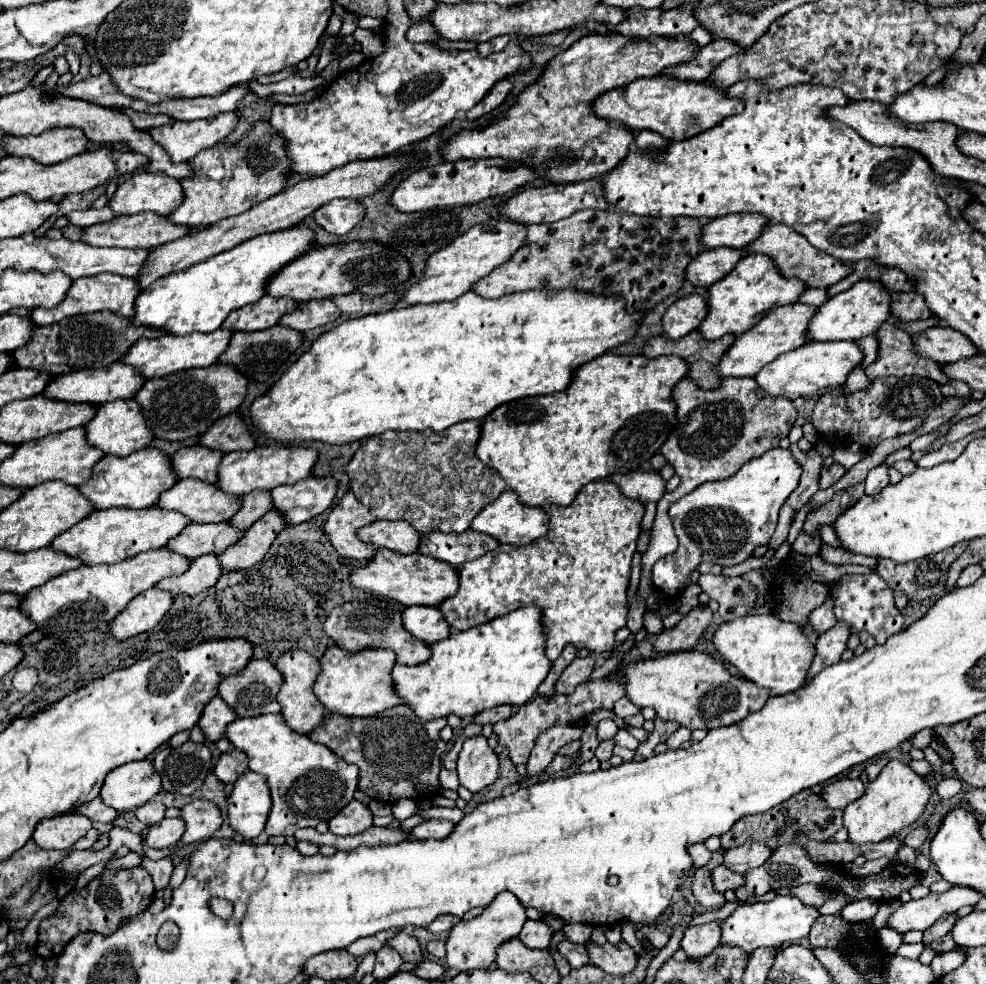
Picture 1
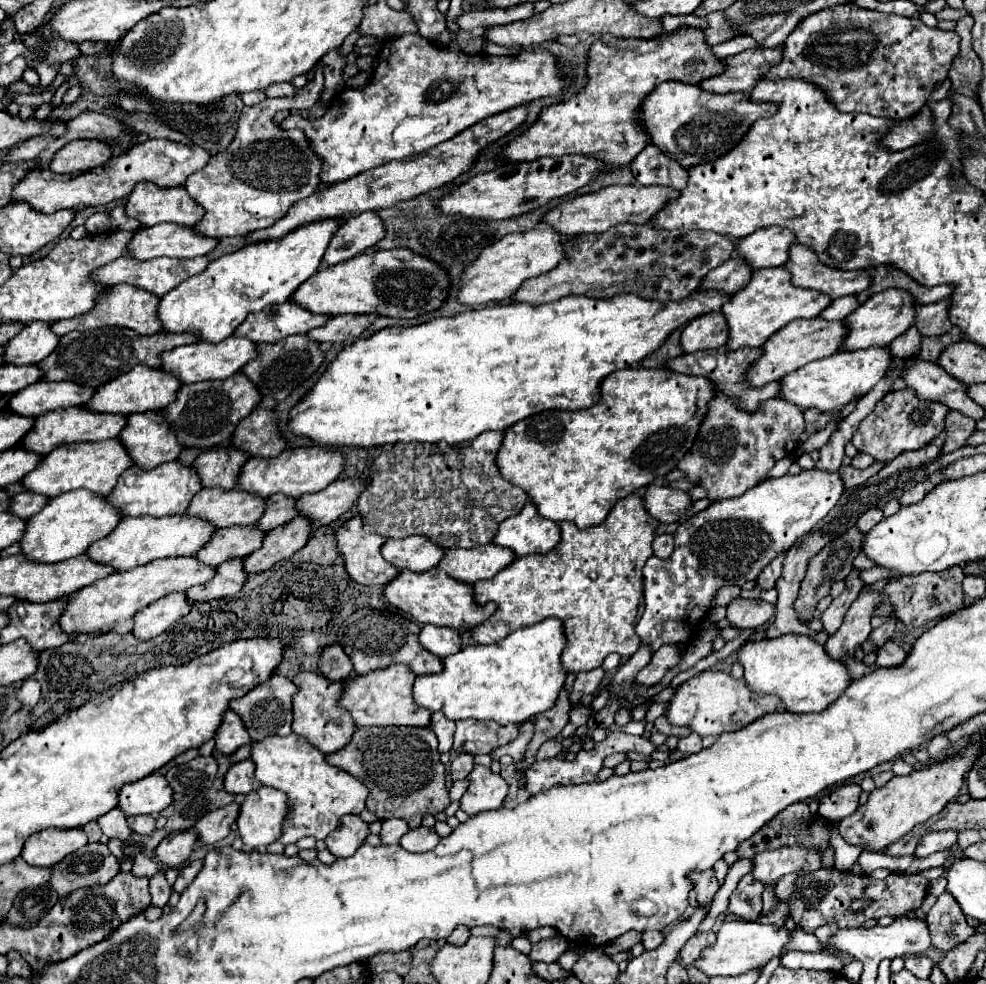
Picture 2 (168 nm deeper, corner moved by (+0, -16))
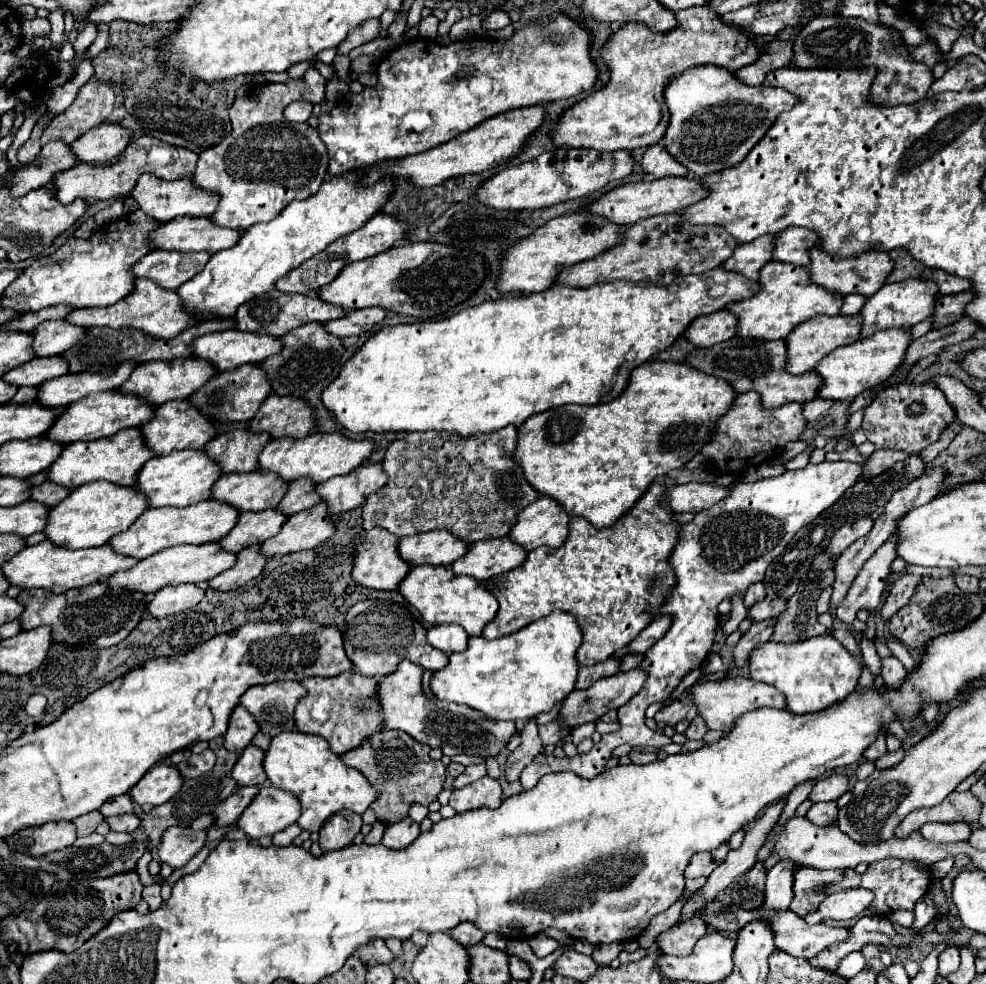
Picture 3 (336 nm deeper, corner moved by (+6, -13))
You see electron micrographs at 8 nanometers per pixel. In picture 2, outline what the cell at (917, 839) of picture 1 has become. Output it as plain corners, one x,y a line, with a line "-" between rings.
955,830
929,832
929,834
925,834
925,836
919,840
917,850
915,850
915,856
917,856
917,858
923,858
923,856
929,856
929,854
933,854
933,852
947,850
947,848
951,848
955,842
957,842
957,832
955,832

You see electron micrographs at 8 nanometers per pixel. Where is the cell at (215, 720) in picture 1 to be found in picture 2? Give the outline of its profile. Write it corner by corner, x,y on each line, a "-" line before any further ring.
227,710
225,712
225,718
223,718
223,724
221,728
217,730
215,734
215,744
217,744
217,750
221,754
233,754
237,748
241,748
243,744
249,744
251,742
251,736
249,732
243,728
243,720
237,712
233,710

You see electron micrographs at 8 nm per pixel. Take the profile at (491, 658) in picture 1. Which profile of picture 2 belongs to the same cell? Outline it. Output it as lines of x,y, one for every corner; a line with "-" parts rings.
547,618
543,622
519,628
511,632
505,640
495,644
471,644
465,646
461,652
451,654
443,660
443,672
419,676
413,686
413,698
419,706
431,710
431,712
445,712
451,720
463,720
463,718
475,718
475,720
493,720
497,724
523,724
531,718
535,718
539,712
549,710
567,678
565,668
561,666
561,652
567,644
563,622
559,618

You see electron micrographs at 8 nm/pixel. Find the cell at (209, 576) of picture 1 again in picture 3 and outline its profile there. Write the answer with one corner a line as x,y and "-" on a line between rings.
253,545
253,547
245,547
243,551
239,551
235,555
235,565
223,573
219,573
217,577
213,577
211,581
207,581
207,585
211,589
217,589
217,591
231,591
231,589
237,589
241,585
245,585
249,579
257,577
267,559
259,553
259,545

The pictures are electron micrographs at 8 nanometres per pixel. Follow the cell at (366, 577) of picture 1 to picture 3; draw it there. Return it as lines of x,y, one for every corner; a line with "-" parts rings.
415,565
409,569
407,577
397,587
399,595
411,603
423,619
431,625
447,625
455,623
461,625
469,635
481,635
483,627
495,617
497,613
497,599
473,577
455,575
449,567
435,567
435,565

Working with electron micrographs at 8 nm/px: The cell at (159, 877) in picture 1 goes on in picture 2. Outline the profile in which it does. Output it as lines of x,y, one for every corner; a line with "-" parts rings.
157,872
151,878
151,898
153,898
151,904
157,906
157,908
163,908
169,902
169,896
171,896
171,886
167,884
165,874
163,872

